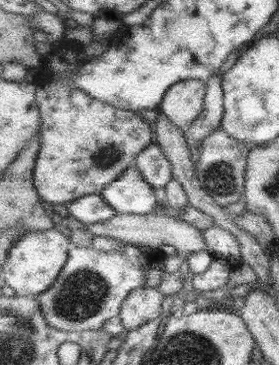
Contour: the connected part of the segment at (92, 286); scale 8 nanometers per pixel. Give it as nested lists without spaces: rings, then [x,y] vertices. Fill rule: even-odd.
[[[125,244],[117,250],[105,252],[91,247],[74,247],[68,252],[68,262],[61,271],[56,284],[47,292],[37,296],[38,305],[49,324],[59,330],[90,331],[103,328],[103,322],[109,318],[120,317],[124,300],[135,289],[143,287],[159,288],[163,284],[165,272],[165,254],[158,248]]]

